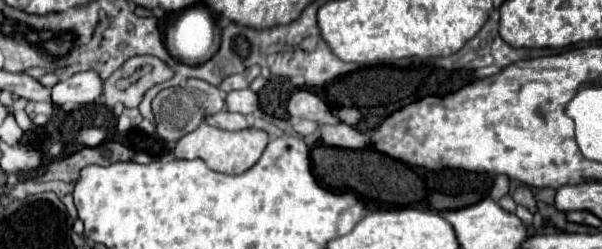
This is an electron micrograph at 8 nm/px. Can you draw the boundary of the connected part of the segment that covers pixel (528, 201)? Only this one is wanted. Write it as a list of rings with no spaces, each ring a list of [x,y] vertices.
[[[519,187],[519,189],[513,193],[513,199],[515,199],[515,203],[517,203],[517,205],[527,207],[531,213],[535,213],[535,211],[537,211],[537,201],[533,199],[533,195],[531,195],[531,189],[529,189],[529,187]]]

